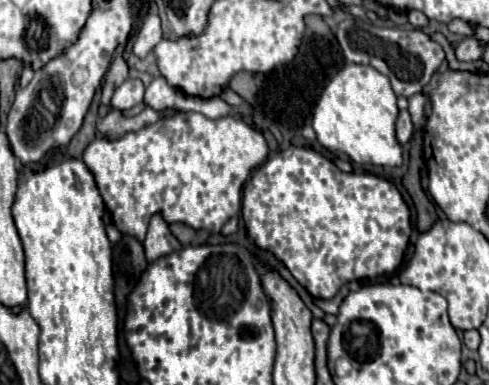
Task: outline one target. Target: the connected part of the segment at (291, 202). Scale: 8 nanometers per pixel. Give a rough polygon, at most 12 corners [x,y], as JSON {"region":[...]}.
{"region":[[290,146],[242,218],[312,298],[390,276],[410,210],[376,174]]}

